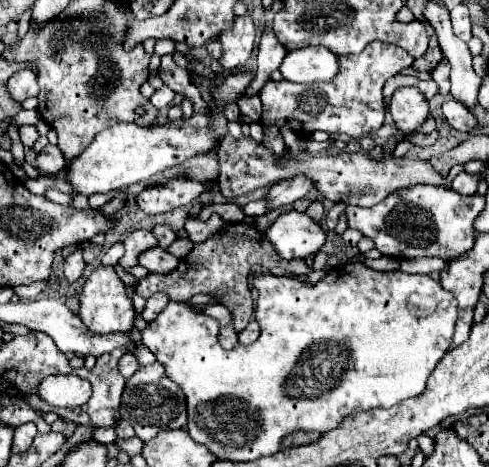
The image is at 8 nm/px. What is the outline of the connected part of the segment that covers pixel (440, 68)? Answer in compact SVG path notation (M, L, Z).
M445 59L431 71L431 79L439 85L439 95L449 95L449 63Z

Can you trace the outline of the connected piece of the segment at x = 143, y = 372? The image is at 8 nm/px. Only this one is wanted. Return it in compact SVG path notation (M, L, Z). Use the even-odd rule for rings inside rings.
M159 361L139 367L127 381L121 399L121 419L125 419L143 441L151 441L163 429L183 429L187 425L185 393L165 375L165 367L161 367Z

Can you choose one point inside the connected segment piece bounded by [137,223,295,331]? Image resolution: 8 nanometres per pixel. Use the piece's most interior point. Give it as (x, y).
(218, 267)

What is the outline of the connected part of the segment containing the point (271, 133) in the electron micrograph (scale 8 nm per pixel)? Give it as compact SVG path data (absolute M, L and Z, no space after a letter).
M373 41L359 55L341 55L339 73L335 79L325 83L295 85L289 81L267 81L259 91L263 103L263 145L271 151L285 153L285 143L277 131L277 125L289 125L295 133L307 135L311 131L324 131L328 134L345 133L351 139L375 133L383 125L385 101L381 95L383 83L401 73L413 63L413 57L397 45Z

